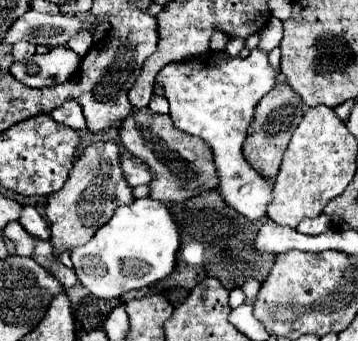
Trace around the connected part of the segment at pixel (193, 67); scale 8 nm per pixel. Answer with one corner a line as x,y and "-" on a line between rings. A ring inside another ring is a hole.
254,49
246,59
230,59
216,51
208,51
198,59
190,59
188,65
172,63
158,73
158,83
164,87
174,125
210,145
218,173
220,197
252,223
266,215
272,187
268,179
258,175
244,161
242,143
256,103
274,87
274,75
276,73
268,63
268,55
260,49

